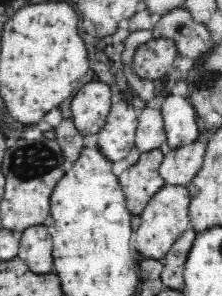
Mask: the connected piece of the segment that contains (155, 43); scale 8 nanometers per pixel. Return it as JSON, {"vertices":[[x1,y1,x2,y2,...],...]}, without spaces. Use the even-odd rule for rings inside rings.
{"vertices":[[154,38,138,47,134,53,132,71,142,80,152,80,157,84,165,81,168,69,178,56,176,43,170,39]]}

